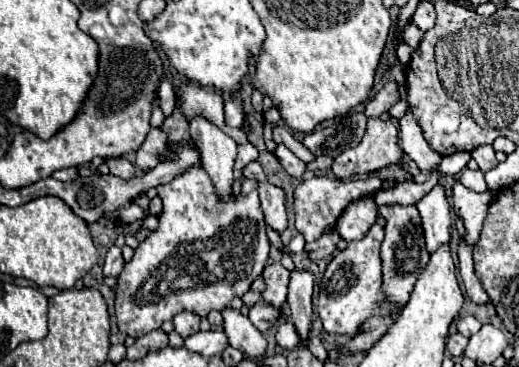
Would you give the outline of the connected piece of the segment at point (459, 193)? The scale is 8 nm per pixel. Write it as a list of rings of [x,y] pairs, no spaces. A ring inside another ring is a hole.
[[[459,180],[453,184],[453,208],[463,218],[467,230],[467,242],[474,246],[479,239],[489,204],[495,200],[495,190],[473,192],[465,188]]]

